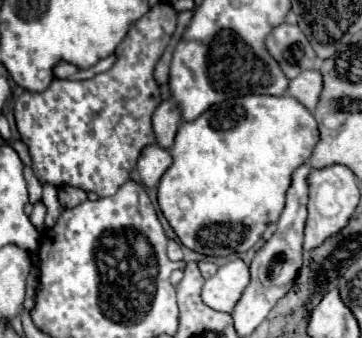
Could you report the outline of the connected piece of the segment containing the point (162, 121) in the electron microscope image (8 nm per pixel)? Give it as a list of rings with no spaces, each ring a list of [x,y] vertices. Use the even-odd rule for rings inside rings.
[[[164,101],[152,115],[152,129],[156,133],[156,143],[164,149],[172,147],[176,131],[180,123],[180,109],[176,109],[174,101]]]

